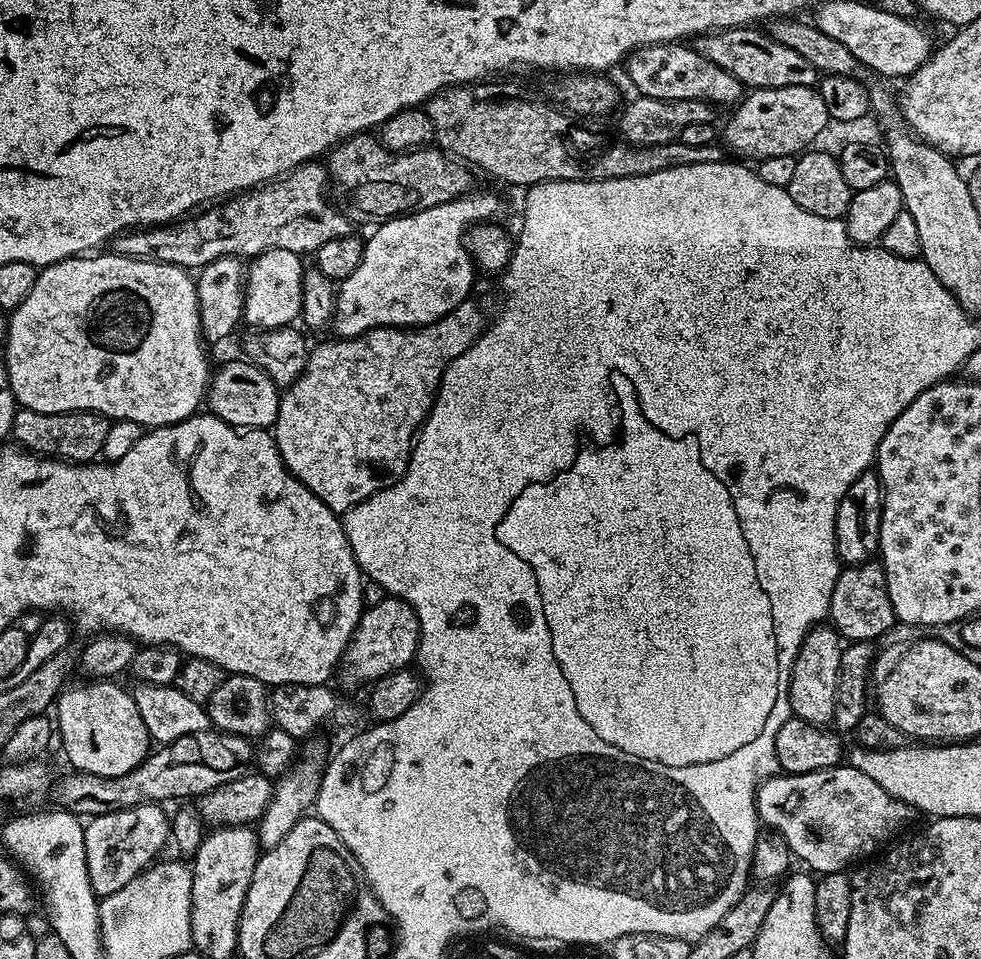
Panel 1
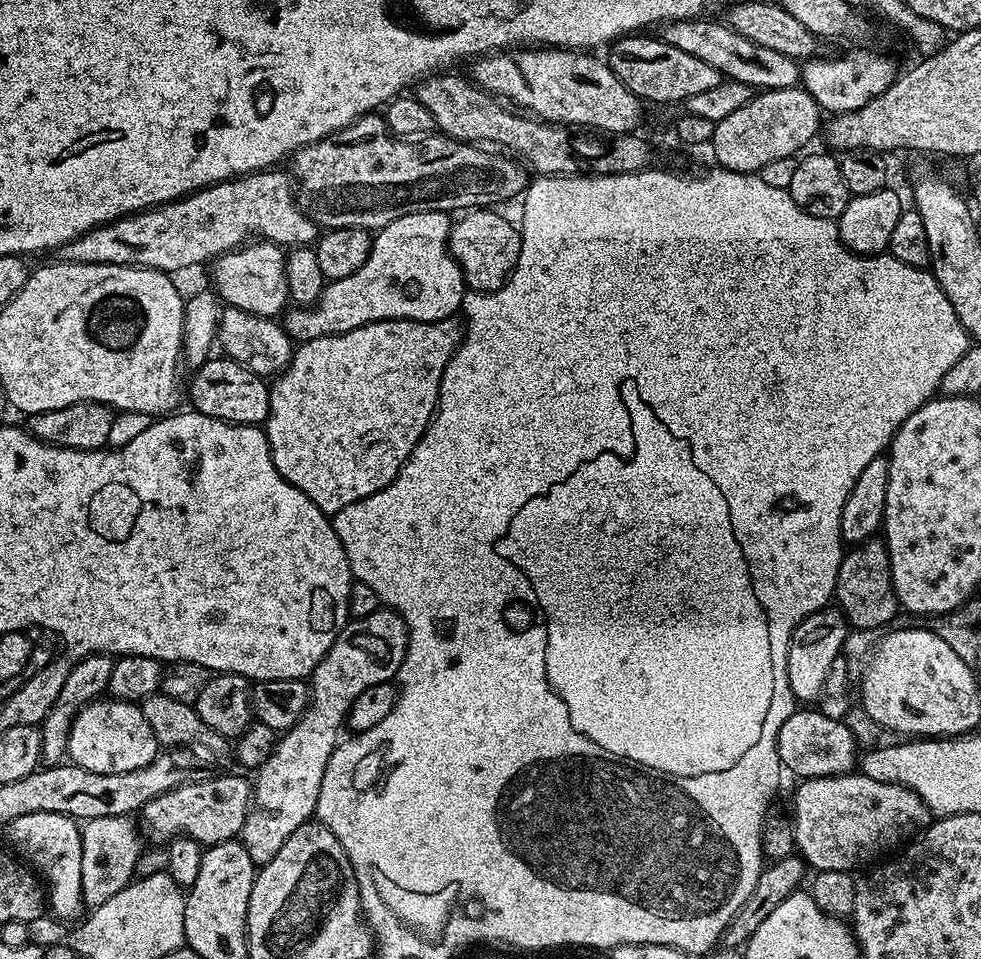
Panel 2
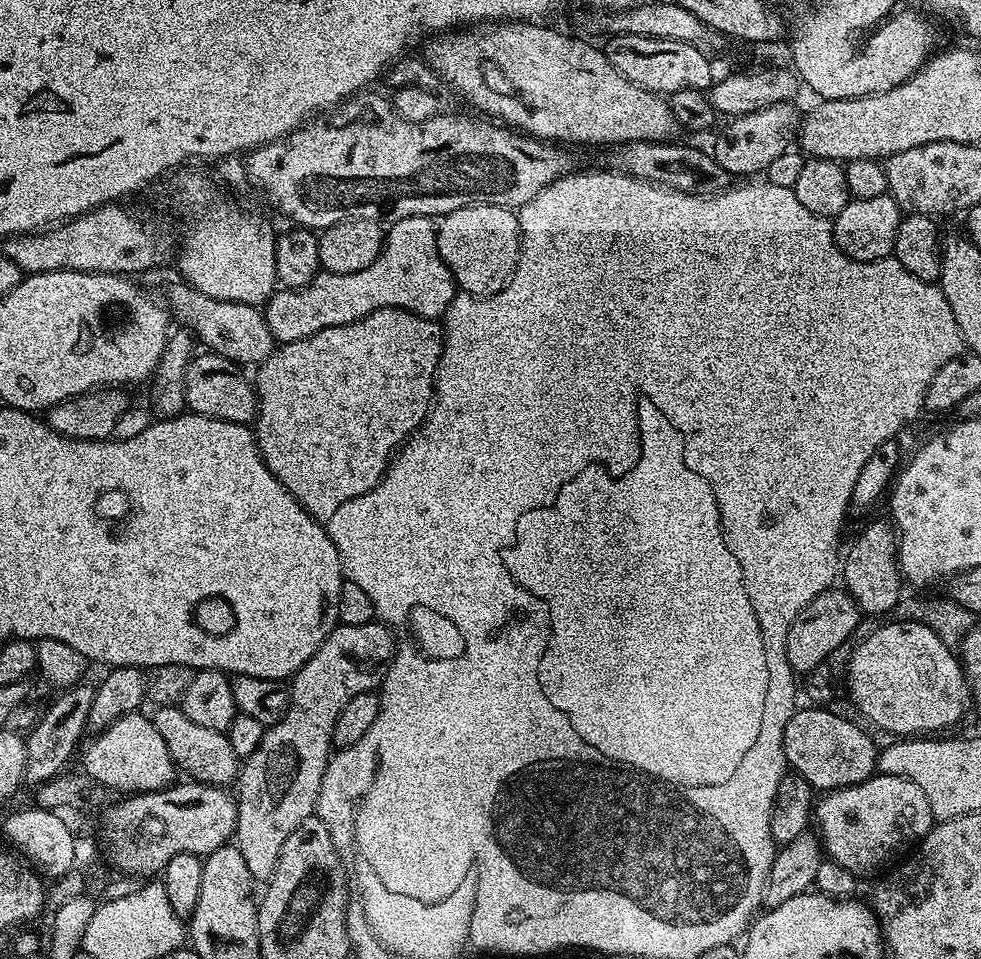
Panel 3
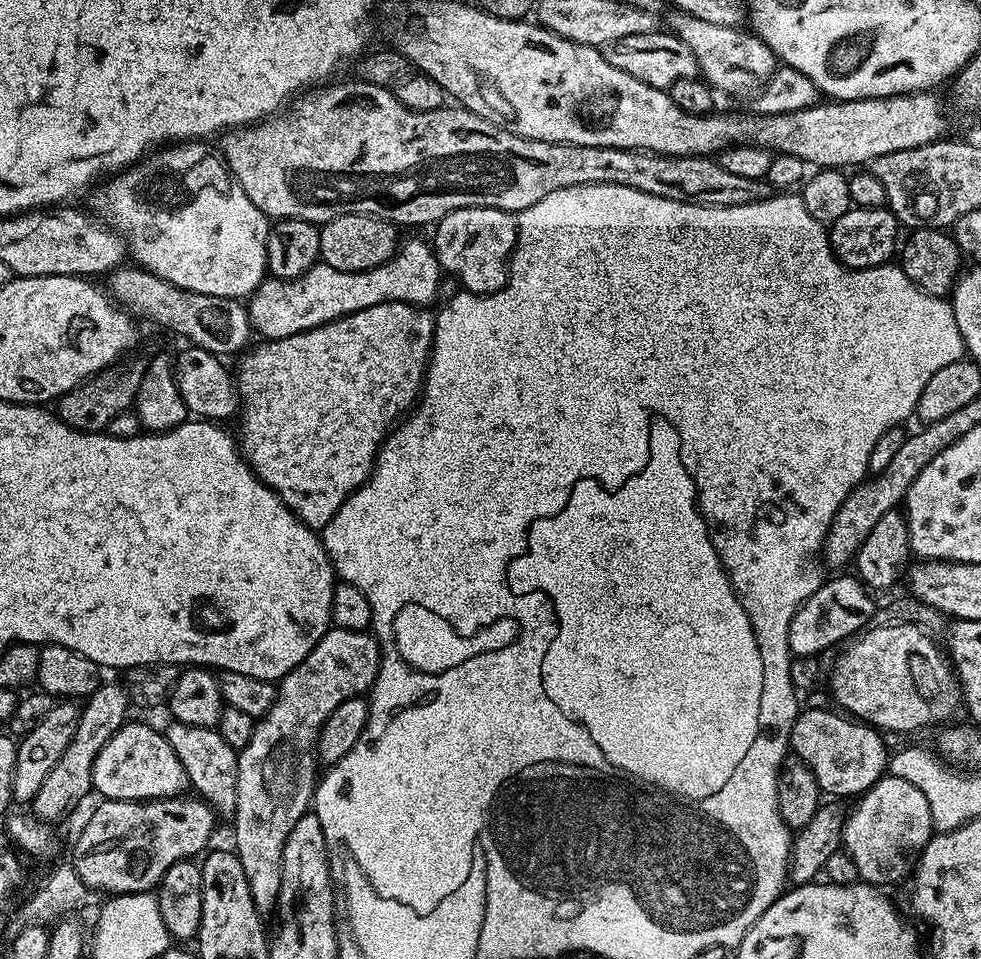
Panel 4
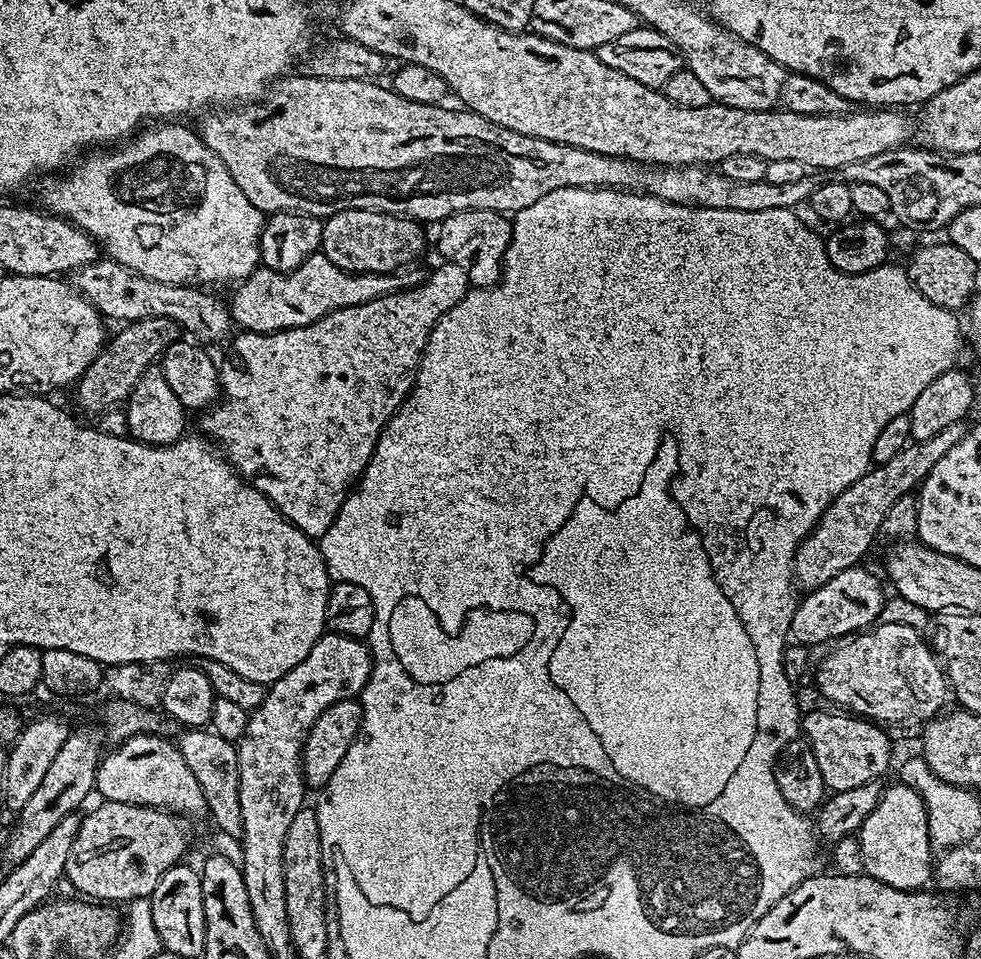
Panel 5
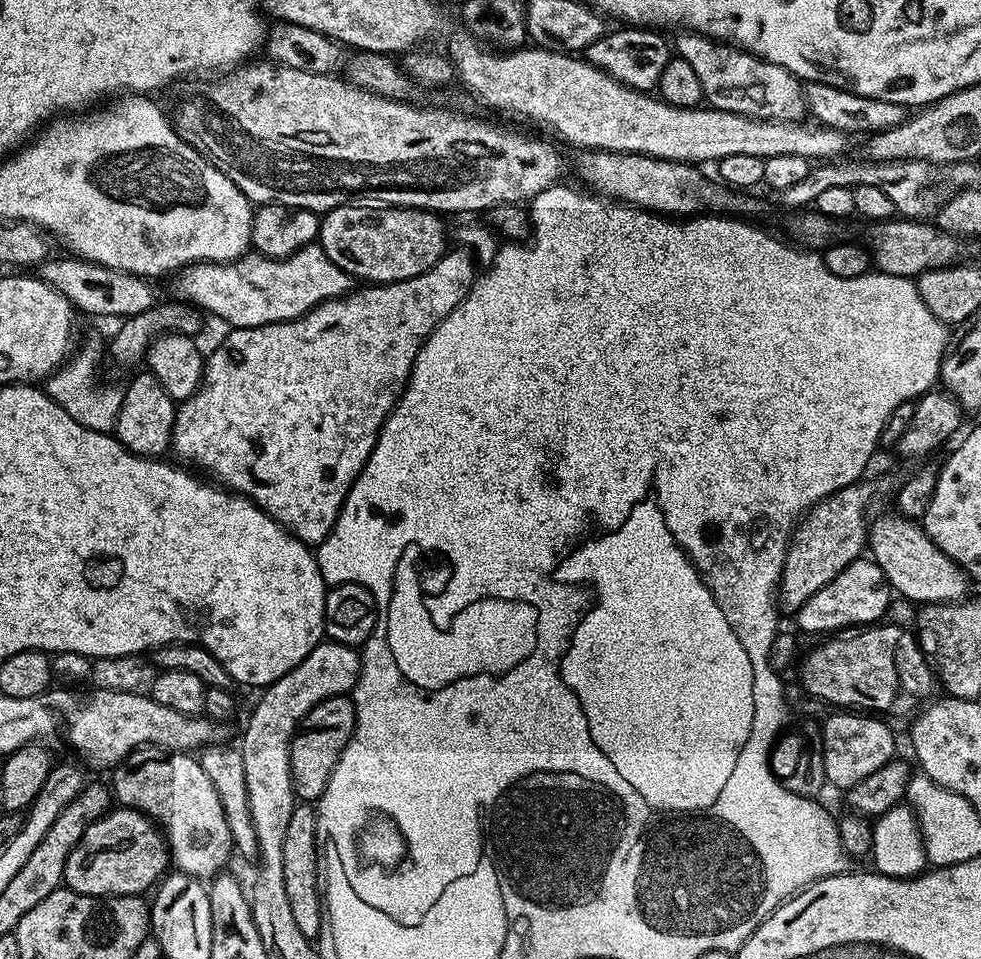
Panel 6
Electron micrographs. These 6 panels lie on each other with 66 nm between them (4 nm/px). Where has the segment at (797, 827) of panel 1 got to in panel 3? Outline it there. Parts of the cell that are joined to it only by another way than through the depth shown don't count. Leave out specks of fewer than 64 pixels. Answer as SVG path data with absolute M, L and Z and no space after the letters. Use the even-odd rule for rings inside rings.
M873 774L861 784L821 795L814 804L814 820L820 823L818 839L827 859L857 874L874 871L879 864L894 859L907 844L919 845L934 825L926 794L905 776L887 774Z

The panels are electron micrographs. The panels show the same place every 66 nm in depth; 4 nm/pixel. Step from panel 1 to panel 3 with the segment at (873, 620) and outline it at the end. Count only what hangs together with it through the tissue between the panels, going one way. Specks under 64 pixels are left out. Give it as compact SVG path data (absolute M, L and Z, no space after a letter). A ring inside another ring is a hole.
M884 518L884 520L872 520L869 522L868 525L865 526L864 529L861 530L860 533L857 534L856 536L856 541L853 542L852 545L849 546L847 545L846 551L843 553L842 556L842 588L843 591L849 592L849 594L852 595L854 598L854 602L858 607L860 607L861 613L865 617L868 616L884 616L887 617L889 613L891 613L891 610L899 601L902 599L902 592L900 592L900 584L902 585L902 577L900 574L900 559L896 557L898 554L898 533L896 530L895 524L892 523L891 519Z

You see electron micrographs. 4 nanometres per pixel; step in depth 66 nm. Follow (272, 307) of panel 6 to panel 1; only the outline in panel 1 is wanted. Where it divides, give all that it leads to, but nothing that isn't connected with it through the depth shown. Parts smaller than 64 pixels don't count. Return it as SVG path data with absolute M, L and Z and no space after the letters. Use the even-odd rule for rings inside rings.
M473 190L467 196L446 202L442 206L430 206L421 212L410 212L407 216L394 216L383 221L372 237L364 240L362 262L358 270L339 281L336 294L336 318L334 332L337 337L360 336L375 328L419 328L433 324L454 306L473 295L472 283L478 268L472 261L465 244L465 235L470 226L491 221L500 212L500 200L492 192Z

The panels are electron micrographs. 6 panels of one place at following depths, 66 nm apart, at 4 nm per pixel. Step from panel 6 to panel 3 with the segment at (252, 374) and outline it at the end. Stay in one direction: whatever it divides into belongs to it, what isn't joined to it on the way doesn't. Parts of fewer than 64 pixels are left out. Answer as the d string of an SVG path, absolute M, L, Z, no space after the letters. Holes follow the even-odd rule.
M383 308L374 310L374 314L366 318L358 318L358 322L350 322L346 326L330 326L326 330L318 330L318 334L310 334L289 344L280 344L264 363L255 369L254 387L258 407L254 431L256 444L260 448L260 457L266 462L270 474L278 478L278 482L282 482L286 490L290 490L290 494L315 520L327 522L338 511L338 506L342 506L342 502L350 502L350 498L358 498L371 492L384 479L388 465L398 449L428 418L434 403L436 371L443 349L444 334L436 320L427 320L425 316L416 316L413 312L401 308Z

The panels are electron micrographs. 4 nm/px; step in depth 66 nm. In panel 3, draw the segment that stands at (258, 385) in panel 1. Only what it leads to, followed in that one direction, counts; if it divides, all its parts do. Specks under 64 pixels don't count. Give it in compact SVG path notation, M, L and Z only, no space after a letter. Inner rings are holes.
M207 350L193 355L192 361L184 372L184 385L186 386L185 405L195 415L209 416L215 420L225 420L235 424L251 425L256 418L256 390L251 379L243 376L241 369L220 356L217 352Z

